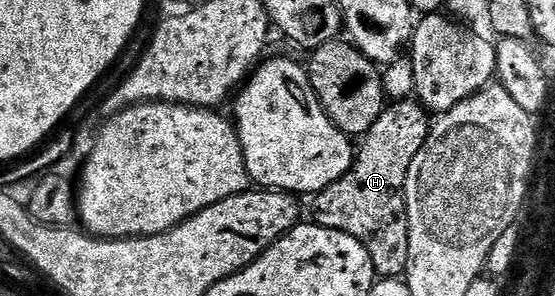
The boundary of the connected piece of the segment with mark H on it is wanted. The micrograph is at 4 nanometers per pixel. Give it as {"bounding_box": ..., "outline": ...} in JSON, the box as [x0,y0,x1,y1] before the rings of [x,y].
{"bounding_box":[315,101,431,279],"outline":[[[390,101],[370,130],[360,139],[355,150],[352,168],[339,180],[335,180],[335,184],[331,184],[327,189],[321,190],[315,195],[316,225],[355,236],[355,240],[359,240],[359,244],[363,244],[363,248],[367,248],[367,256],[371,256],[373,272],[378,279],[401,278],[407,268],[409,225],[407,224],[407,204],[405,203],[405,181],[407,172],[411,168],[411,160],[415,160],[415,156],[419,156],[419,148],[423,148],[431,125],[429,111],[421,105],[420,101],[412,101]]]}

